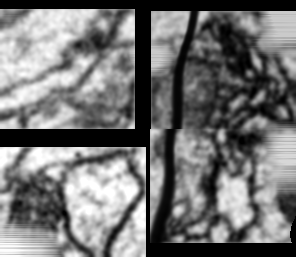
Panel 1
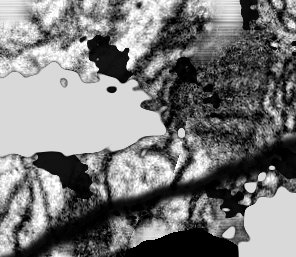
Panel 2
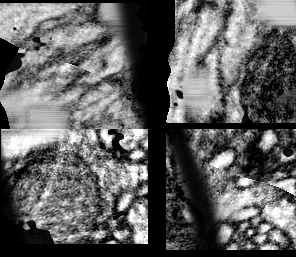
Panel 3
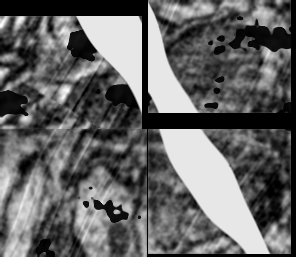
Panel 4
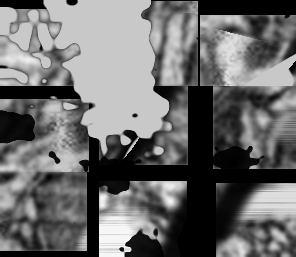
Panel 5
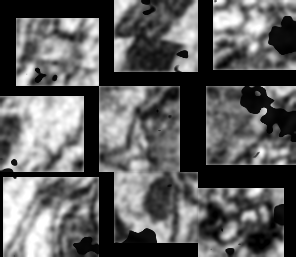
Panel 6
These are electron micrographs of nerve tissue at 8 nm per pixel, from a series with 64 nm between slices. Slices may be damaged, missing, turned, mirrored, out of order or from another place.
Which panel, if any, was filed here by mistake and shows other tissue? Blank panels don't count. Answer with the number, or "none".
none

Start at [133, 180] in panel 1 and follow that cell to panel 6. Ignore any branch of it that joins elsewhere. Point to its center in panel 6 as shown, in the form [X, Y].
[142, 192]

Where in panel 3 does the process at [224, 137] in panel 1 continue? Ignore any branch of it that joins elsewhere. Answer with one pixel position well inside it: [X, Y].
[269, 139]

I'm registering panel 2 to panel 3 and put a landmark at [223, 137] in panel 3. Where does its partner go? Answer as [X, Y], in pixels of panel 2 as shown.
[242, 144]

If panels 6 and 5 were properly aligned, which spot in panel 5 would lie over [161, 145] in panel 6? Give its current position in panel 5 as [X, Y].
[54, 215]

